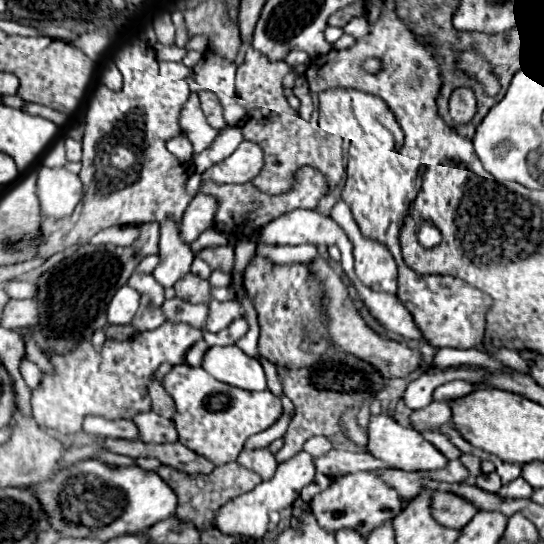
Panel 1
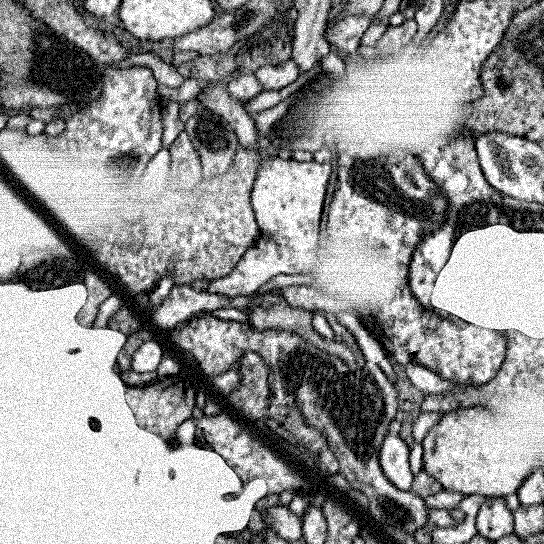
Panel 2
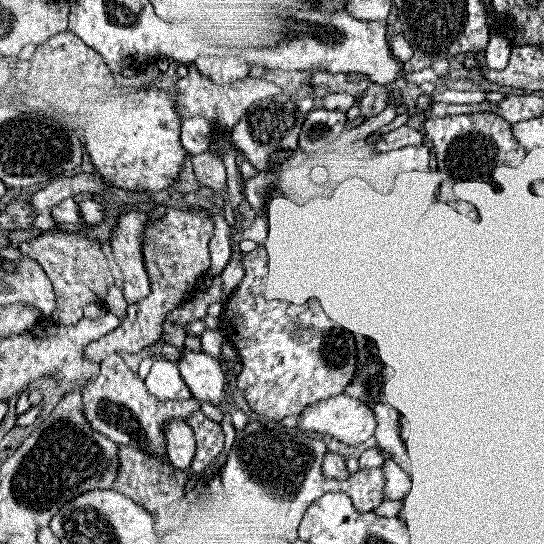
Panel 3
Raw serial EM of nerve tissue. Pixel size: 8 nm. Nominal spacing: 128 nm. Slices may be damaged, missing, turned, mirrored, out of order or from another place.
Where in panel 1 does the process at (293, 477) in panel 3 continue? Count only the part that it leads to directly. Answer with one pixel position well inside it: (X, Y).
(214, 413)

